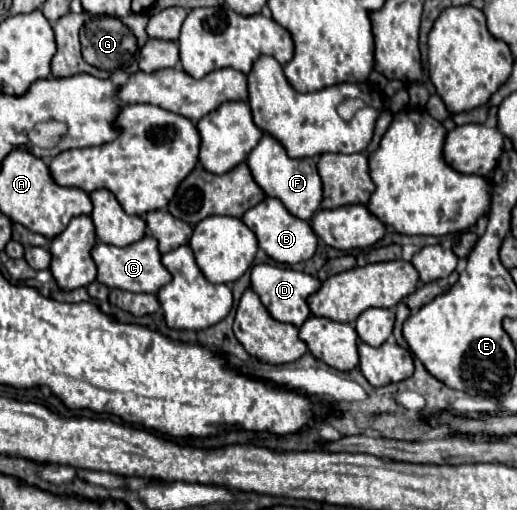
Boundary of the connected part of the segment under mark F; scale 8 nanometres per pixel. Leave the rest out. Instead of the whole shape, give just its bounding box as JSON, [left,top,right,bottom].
[246,134,322,220]

